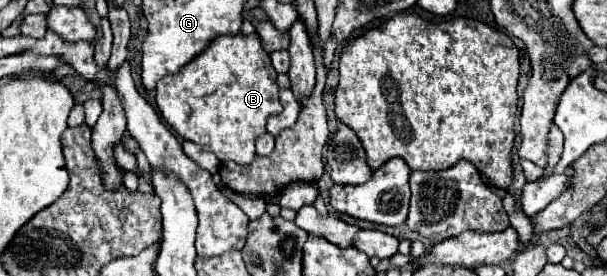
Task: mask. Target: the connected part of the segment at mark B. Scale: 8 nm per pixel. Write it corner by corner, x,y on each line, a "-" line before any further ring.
236,34
236,36
220,36
220,38
216,38
198,58
194,58
192,62
188,62
178,74
164,76
164,80
160,80
160,84
156,86
156,106
158,106
160,114
162,114
162,118
164,118
164,120
176,130
176,134
182,136
184,140
196,142
202,150
216,154
216,158
218,158
220,162
232,160
232,162
236,162
236,164
240,164
240,166
248,166
248,164
252,164
252,160
254,160
254,156
256,156
256,146
254,146
254,144
256,144
256,138
260,138
260,136
266,132
266,122
268,122
268,118
282,112
282,104
280,104
278,94
280,94
280,88
278,88
278,84
276,84
276,70
272,68
270,56
268,56
268,52
262,48
260,38
258,38
256,34
250,34
250,36

